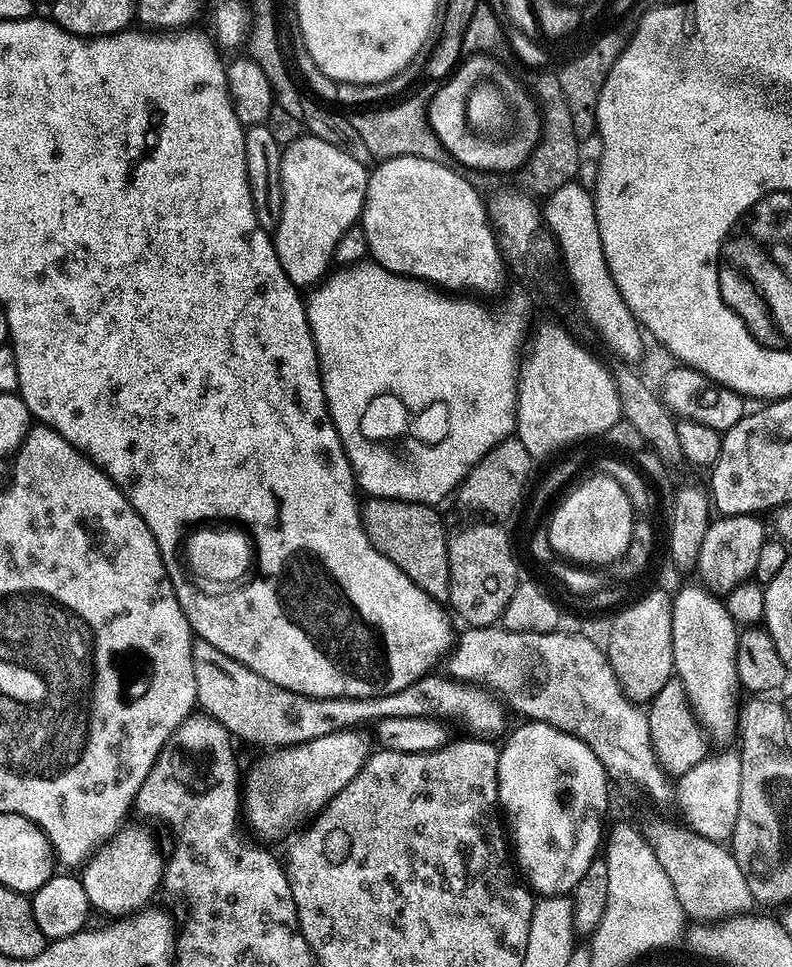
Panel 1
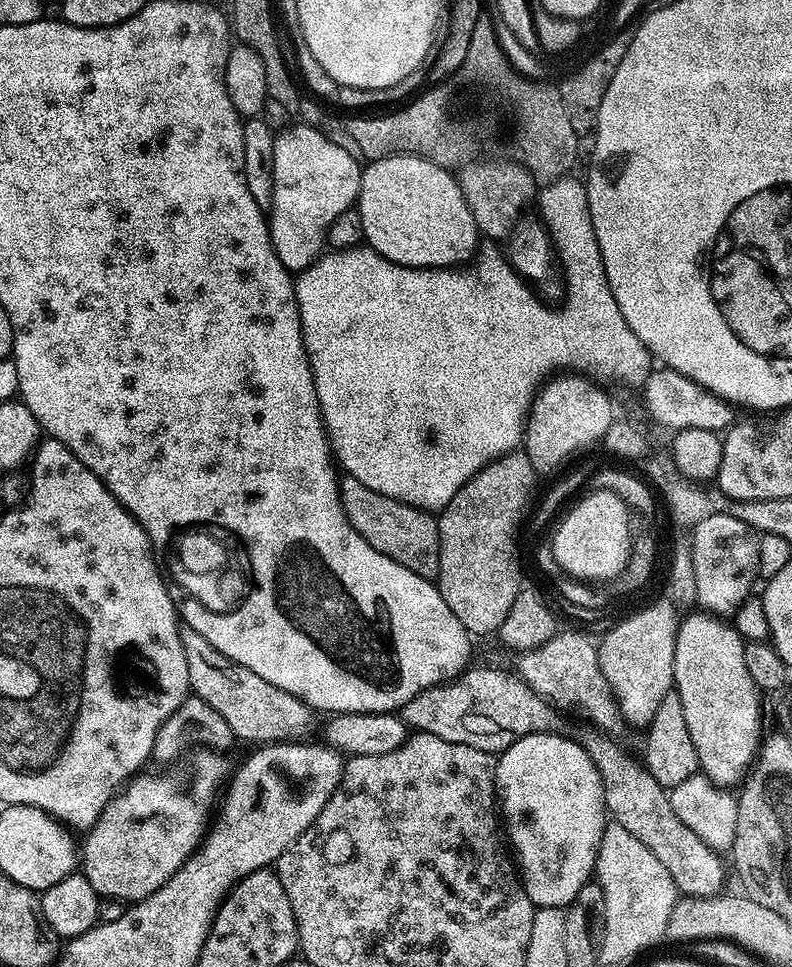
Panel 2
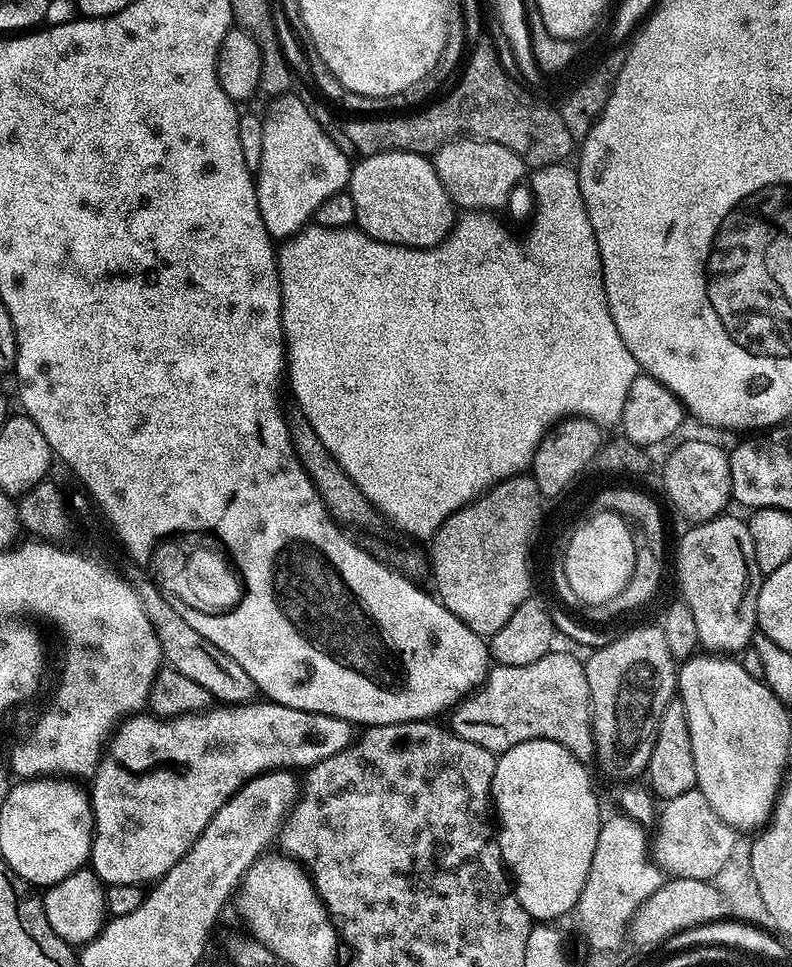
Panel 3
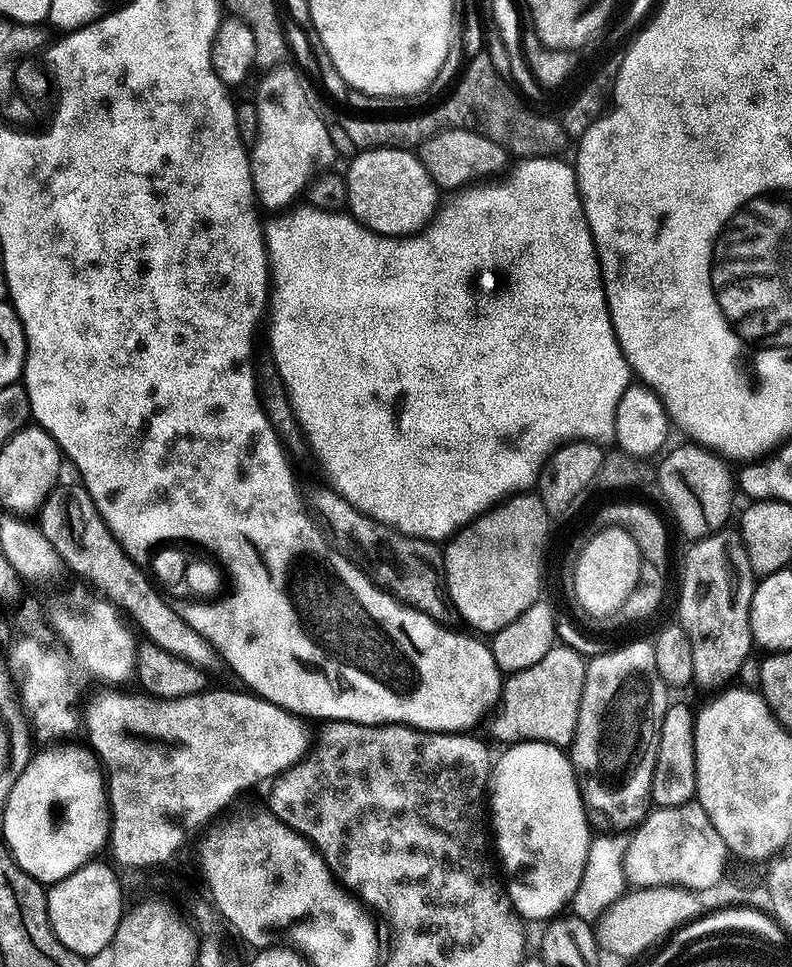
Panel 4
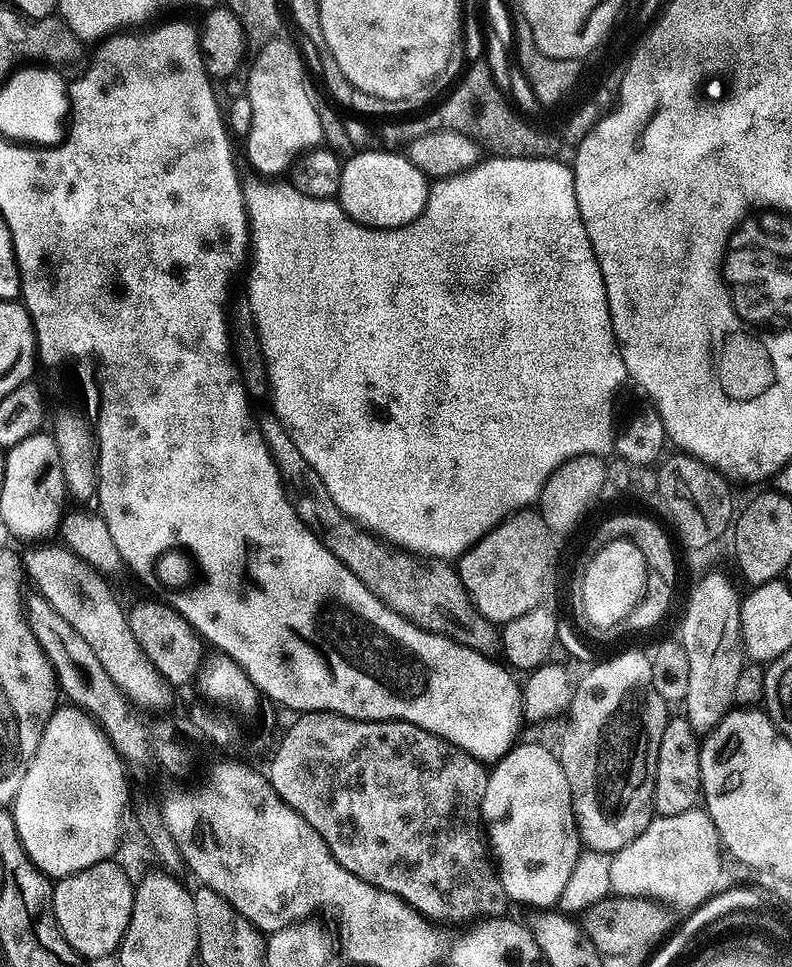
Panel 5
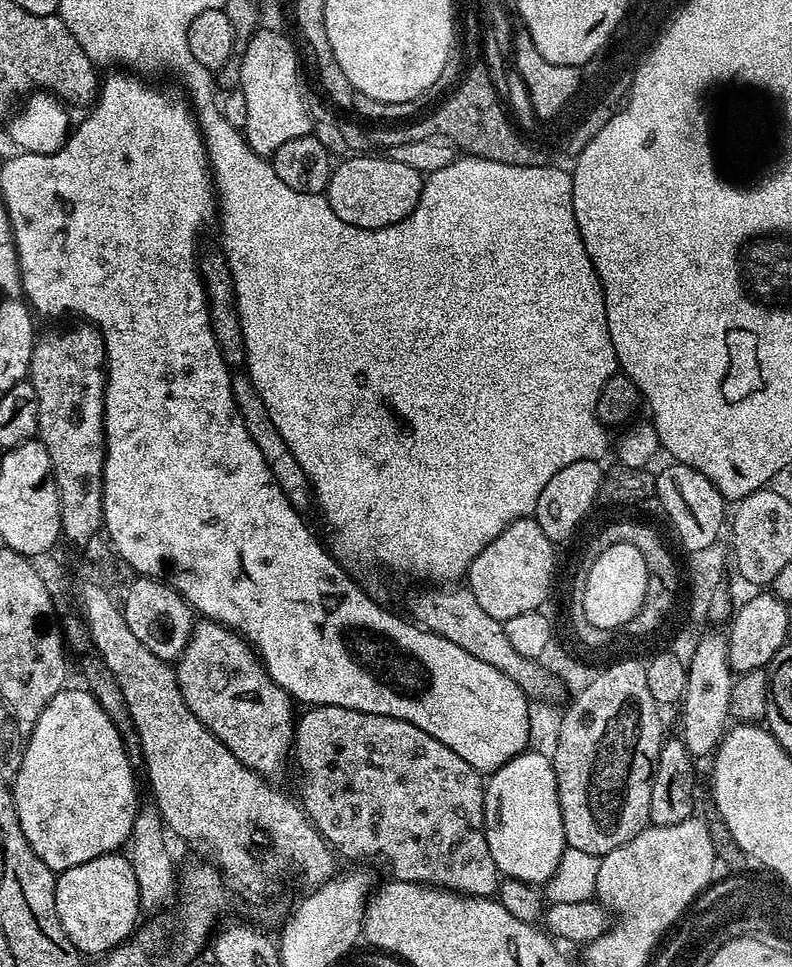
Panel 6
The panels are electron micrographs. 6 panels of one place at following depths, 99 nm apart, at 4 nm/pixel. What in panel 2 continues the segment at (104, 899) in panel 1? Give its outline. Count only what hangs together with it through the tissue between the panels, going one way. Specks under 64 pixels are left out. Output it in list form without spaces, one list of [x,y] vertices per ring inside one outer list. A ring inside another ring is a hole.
[[[204,750],[197,762],[196,780],[189,792],[176,788],[172,776],[144,780],[125,796],[116,794],[100,812],[95,824],[82,840],[82,874],[94,886],[97,896],[135,902],[145,900],[187,862],[200,846],[206,832],[208,807],[212,800],[208,788],[224,772],[223,755]]]

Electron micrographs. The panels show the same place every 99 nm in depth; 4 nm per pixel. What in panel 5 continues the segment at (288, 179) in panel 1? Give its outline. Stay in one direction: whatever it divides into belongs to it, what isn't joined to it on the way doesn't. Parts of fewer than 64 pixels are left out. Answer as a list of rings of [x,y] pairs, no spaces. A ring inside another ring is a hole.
[[[277,38],[265,45],[255,55],[256,61],[248,72],[246,94],[250,98],[252,117],[250,134],[243,144],[248,151],[249,166],[264,178],[283,177],[280,175],[287,173],[302,156],[320,148],[324,138],[322,122],[318,122],[318,113],[314,111],[314,92],[308,89],[304,60],[299,50],[284,39]]]

